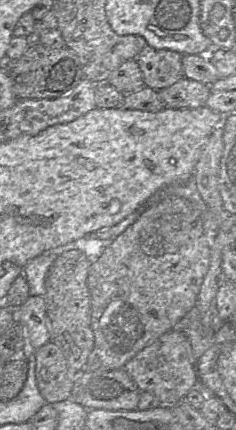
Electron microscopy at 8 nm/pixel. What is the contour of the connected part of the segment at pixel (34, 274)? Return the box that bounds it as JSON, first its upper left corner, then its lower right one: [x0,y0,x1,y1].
[21,239,79,296]

